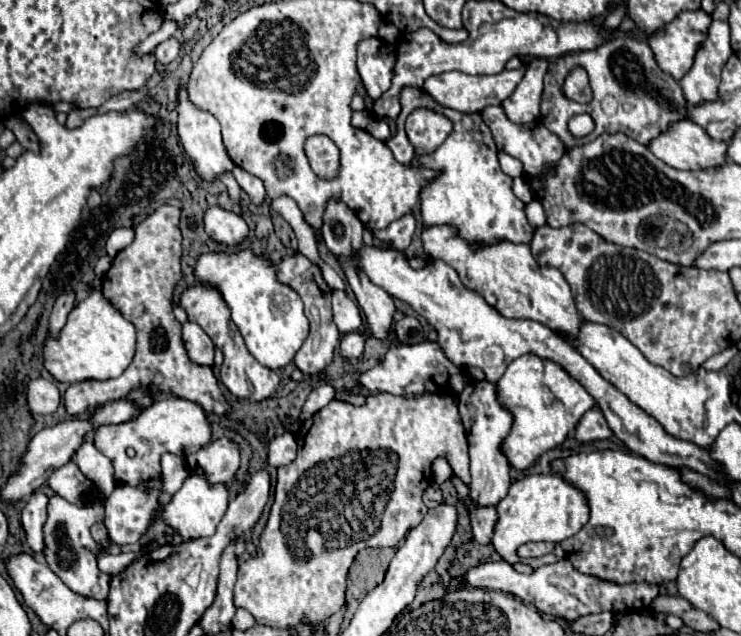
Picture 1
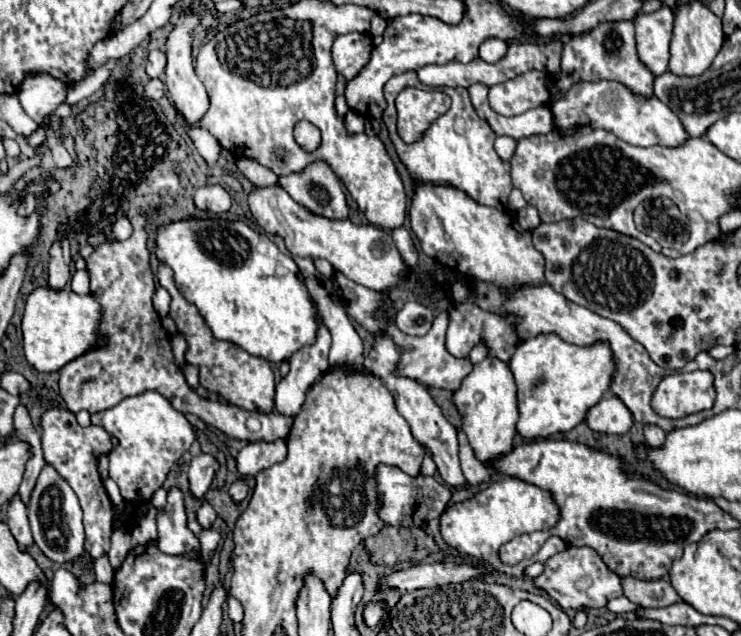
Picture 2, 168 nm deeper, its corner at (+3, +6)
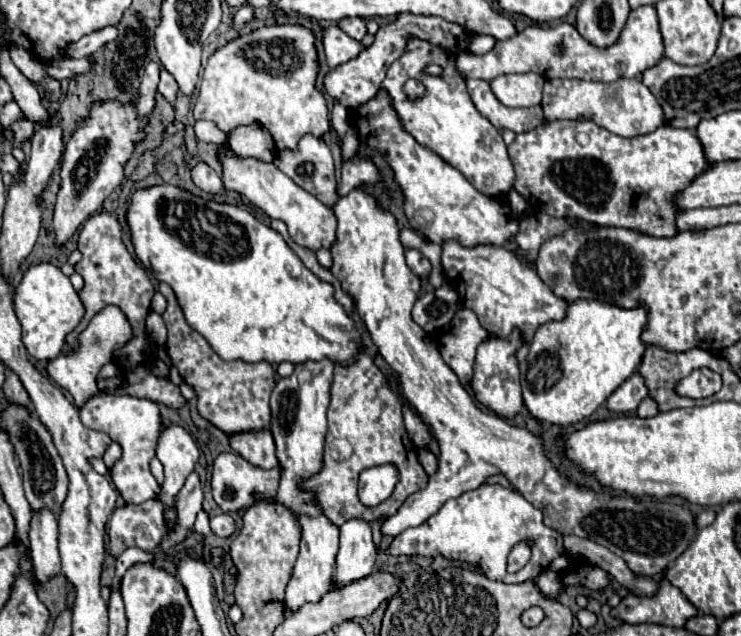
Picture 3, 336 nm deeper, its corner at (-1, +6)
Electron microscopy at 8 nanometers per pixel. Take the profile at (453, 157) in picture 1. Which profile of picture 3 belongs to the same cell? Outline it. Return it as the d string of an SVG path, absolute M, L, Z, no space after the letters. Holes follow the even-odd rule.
M412 39L408 41L406 53L392 63L388 75L382 83L382 89L390 95L390 103L396 109L402 127L426 149L434 151L442 157L448 165L458 169L480 193L488 197L506 195L514 183L514 165L508 157L506 145L502 141L500 131L486 119L480 117L472 99L468 97L464 79L454 69L454 55L440 53L434 45L426 41ZM428 63L438 63L444 67L442 77L428 77L424 75L424 67ZM406 79L418 79L426 85L426 95L418 101L408 101L402 93L402 85Z

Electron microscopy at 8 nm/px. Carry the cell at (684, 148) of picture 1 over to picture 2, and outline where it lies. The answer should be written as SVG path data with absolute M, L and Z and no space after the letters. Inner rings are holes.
M578 81L572 87L550 103L550 113L558 129L570 129L576 125L590 125L594 129L606 129L620 137L622 141L638 147L678 147L688 139L680 119L672 109L668 109L656 97L634 95L626 85L618 81Z

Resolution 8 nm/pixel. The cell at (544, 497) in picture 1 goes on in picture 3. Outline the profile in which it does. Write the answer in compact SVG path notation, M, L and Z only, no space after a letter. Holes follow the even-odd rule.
M482 485L480 489L468 491L456 499L450 499L442 505L442 509L432 515L420 527L410 527L394 537L388 553L390 555L422 555L422 557L436 557L438 553L446 559L468 561L478 565L488 579L502 581L502 583L536 583L540 573L550 565L552 559L562 555L566 549L564 545L554 545L558 533L554 529L544 527L542 513L532 503L528 503L522 493L502 487L502 485ZM532 539L532 561L520 569L518 573L506 571L506 557L510 549L520 543Z

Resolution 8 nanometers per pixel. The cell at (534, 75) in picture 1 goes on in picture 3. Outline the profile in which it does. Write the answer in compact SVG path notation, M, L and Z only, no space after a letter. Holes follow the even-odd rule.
M538 73L504 75L496 77L490 87L496 99L506 107L536 107L542 101L544 77L540 77Z

